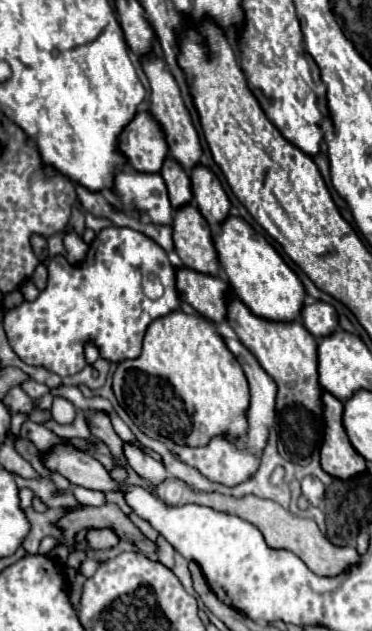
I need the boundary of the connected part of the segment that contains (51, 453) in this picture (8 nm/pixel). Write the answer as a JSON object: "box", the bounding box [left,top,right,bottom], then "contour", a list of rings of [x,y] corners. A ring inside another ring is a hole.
{"box":[38,442,122,492],"contour":[[[56,442],[50,446],[50,450],[38,452],[38,458],[50,474],[58,472],[76,486],[102,492],[116,490],[122,486],[108,476],[104,466],[98,460],[94,460],[92,454],[78,450],[70,442]]]}

